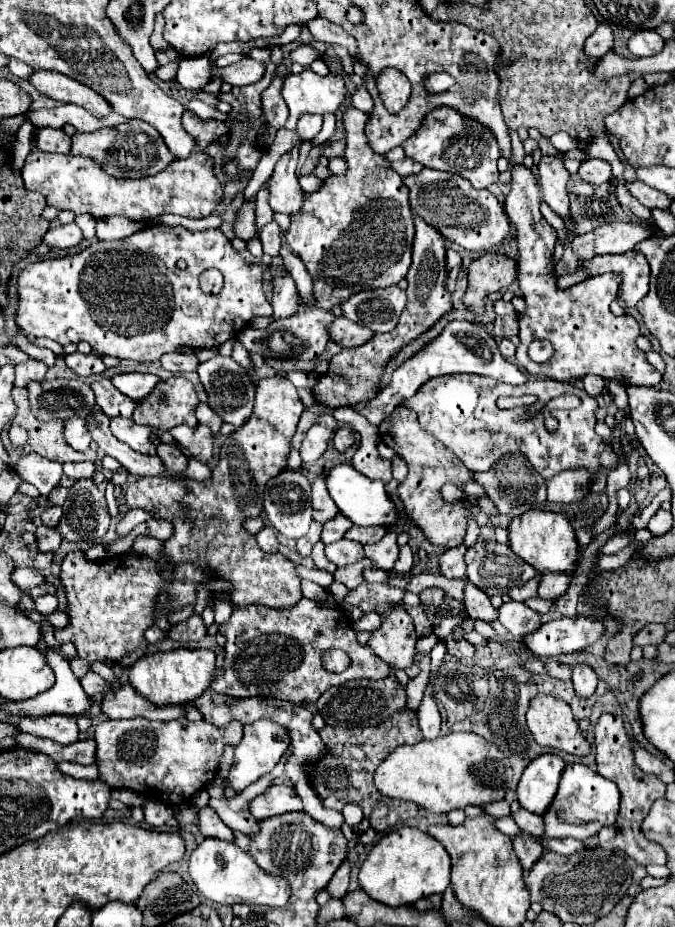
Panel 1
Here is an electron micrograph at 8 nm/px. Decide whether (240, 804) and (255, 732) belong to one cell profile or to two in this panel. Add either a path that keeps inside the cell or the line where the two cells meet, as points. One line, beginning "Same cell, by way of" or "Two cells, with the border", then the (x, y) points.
Two cells, with the border (234, 793), (241, 793), (245, 788), (259, 781), (263, 775), (270, 773), (289, 749)

